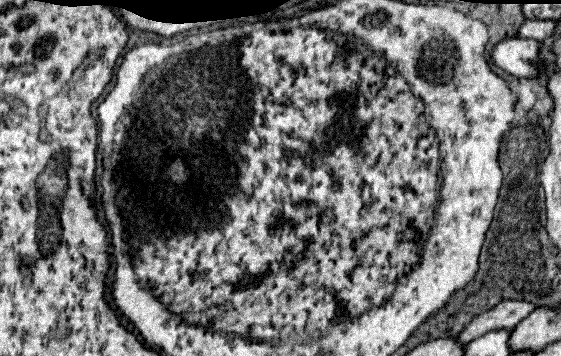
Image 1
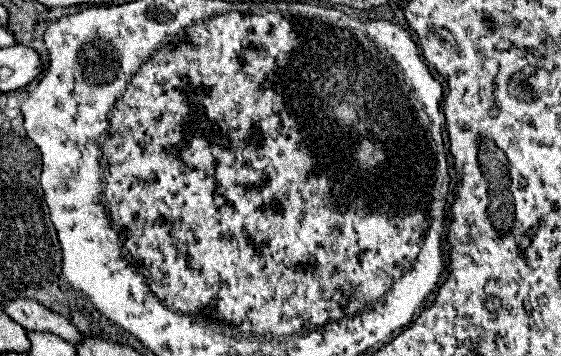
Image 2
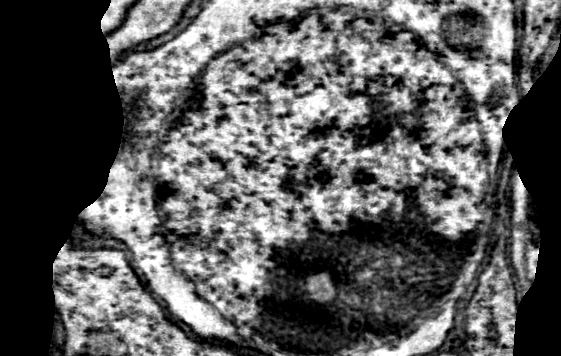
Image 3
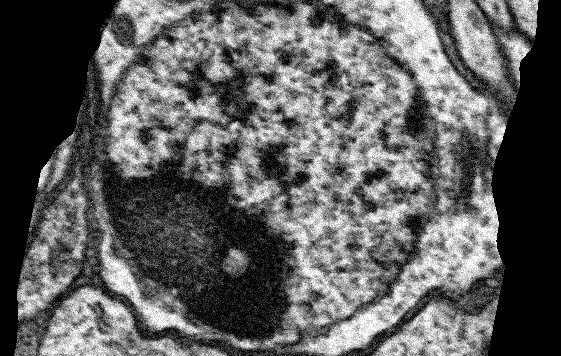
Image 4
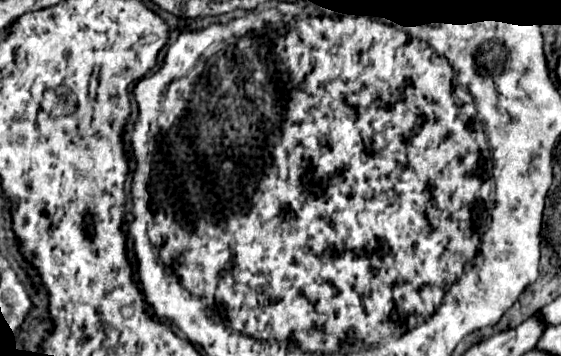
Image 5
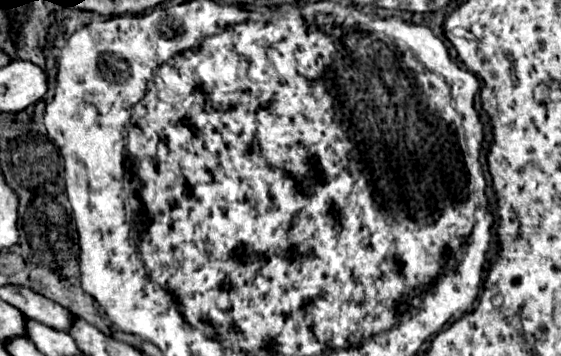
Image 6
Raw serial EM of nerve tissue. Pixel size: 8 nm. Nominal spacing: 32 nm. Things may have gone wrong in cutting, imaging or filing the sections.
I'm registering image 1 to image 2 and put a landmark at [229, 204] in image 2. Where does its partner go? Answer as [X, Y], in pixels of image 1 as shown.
[321, 216]

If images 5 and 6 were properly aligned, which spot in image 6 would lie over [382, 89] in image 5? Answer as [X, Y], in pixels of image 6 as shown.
[226, 94]

